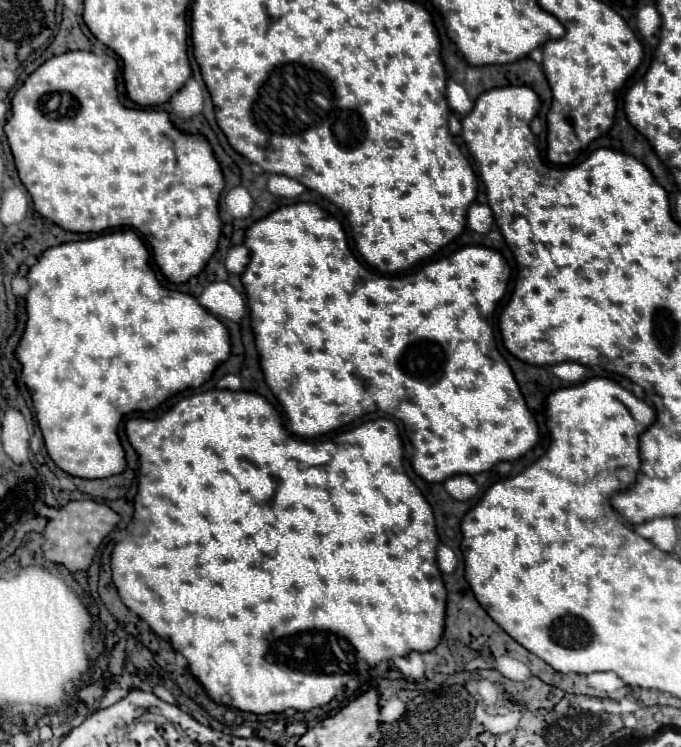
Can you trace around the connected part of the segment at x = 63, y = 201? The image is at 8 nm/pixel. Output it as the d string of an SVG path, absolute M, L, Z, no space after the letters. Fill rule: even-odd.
M68 51L68 53L62 53L62 55L48 59L32 75L28 75L28 79L22 83L22 87L12 97L12 115L4 125L4 133L8 139L10 151L14 155L16 171L18 171L20 181L24 183L24 187L28 189L28 193L34 201L34 209L42 217L54 221L64 231L72 231L72 233L100 233L104 229L116 229L116 227L136 229L144 235L144 239L152 247L152 257L154 257L154 263L158 265L160 273L170 283L184 283L204 269L204 265L208 263L208 259L212 257L212 253L218 247L220 225L222 225L220 217L218 217L218 197L220 197L220 191L224 189L224 177L222 177L220 165L218 165L218 161L216 161L216 157L214 157L214 153L204 137L184 135L184 133L176 131L164 111L124 107L118 101L116 71L118 71L118 63L110 55L94 55L90 51Z

